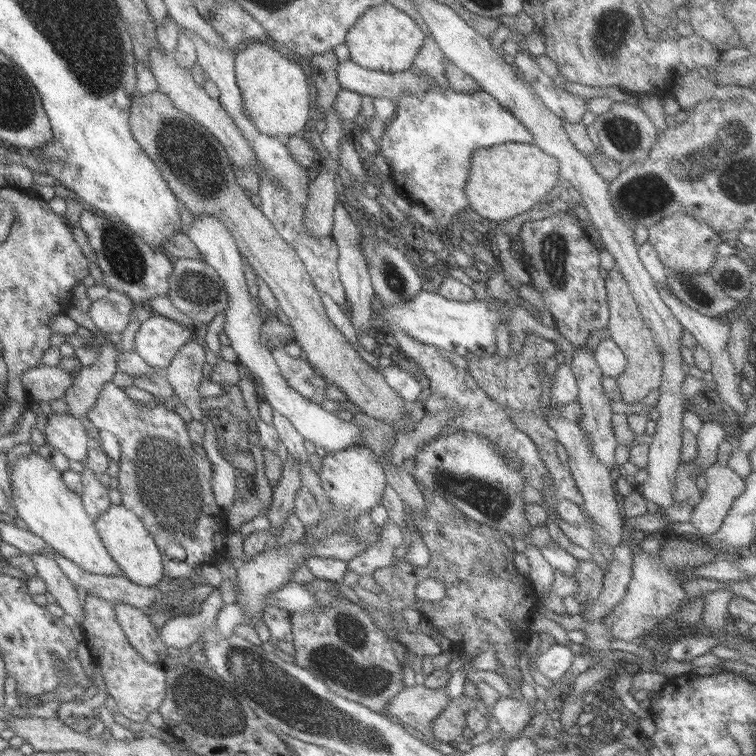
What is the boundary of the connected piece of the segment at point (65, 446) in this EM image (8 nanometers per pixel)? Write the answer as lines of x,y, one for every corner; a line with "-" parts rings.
53,412
47,415
43,434
44,442
68,460
85,460
91,443
81,420

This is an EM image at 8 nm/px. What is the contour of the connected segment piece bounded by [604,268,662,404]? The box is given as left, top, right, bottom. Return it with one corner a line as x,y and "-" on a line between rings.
615,268
607,272
604,287
609,311
608,326
606,327
609,339
621,349
626,360
625,370
615,380
618,384
619,394
623,398
622,402
635,404
636,401
658,389
662,371
661,353
656,347
649,329
645,327
637,306
632,301
633,297
629,294
623,277

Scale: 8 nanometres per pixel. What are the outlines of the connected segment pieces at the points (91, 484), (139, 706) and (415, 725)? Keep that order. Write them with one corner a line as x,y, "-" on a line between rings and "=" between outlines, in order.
83,467
80,473
82,491
78,494
84,511
92,520
97,518
98,514
105,512
109,508
109,499
107,497
107,488
103,487
97,480
98,476
87,467
=
91,593
81,595
84,611
81,634
94,665
99,669
99,675
103,677
101,680
105,683
105,693
114,700
117,713
129,721
141,723
149,713
159,708
165,698
165,674
137,656
137,651
127,642
115,620
113,603
=
413,685
412,687
403,687
397,692
395,697
389,700
381,715
394,716
399,722
402,722
415,731
420,732
427,744
433,743
431,736
431,723
435,721
435,716
450,702
450,698
444,688
429,690
423,685

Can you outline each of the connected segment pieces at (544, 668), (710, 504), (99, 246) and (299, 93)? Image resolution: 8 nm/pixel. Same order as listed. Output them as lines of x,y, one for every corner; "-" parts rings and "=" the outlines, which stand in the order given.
554,642
535,660
534,667
537,672
549,678
553,683
560,681
574,659
574,648
572,645
565,646
=
717,462
704,470
706,489
702,499
692,508
688,522
697,530
694,537
715,534
729,505
743,492
741,480
727,465
=
83,210
79,214
78,222
97,259
97,268
102,276
101,284
125,295
134,305
154,310
154,298
167,295
170,289
168,276
171,275
172,259
145,245
139,236
133,235
118,221
111,222
105,216
101,218
93,212
=
251,42
233,54
234,77
242,98
244,113
261,134
286,136
301,134
309,120
309,77
297,62
283,56
271,42

